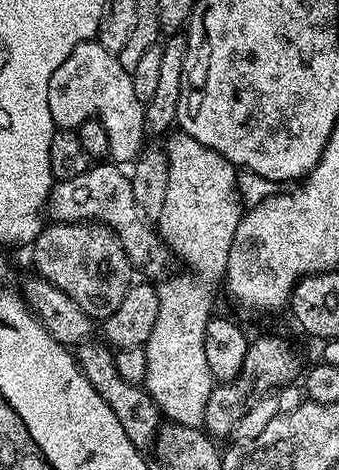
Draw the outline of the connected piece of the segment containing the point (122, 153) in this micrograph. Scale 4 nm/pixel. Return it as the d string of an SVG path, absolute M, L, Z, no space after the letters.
M99 40L83 41L66 55L62 67L54 71L48 88L50 115L57 130L76 128L83 121L99 118L110 139L108 157L117 166L124 167L139 156L146 145L144 133L144 105L132 94L132 79L124 70L117 54L106 51Z

